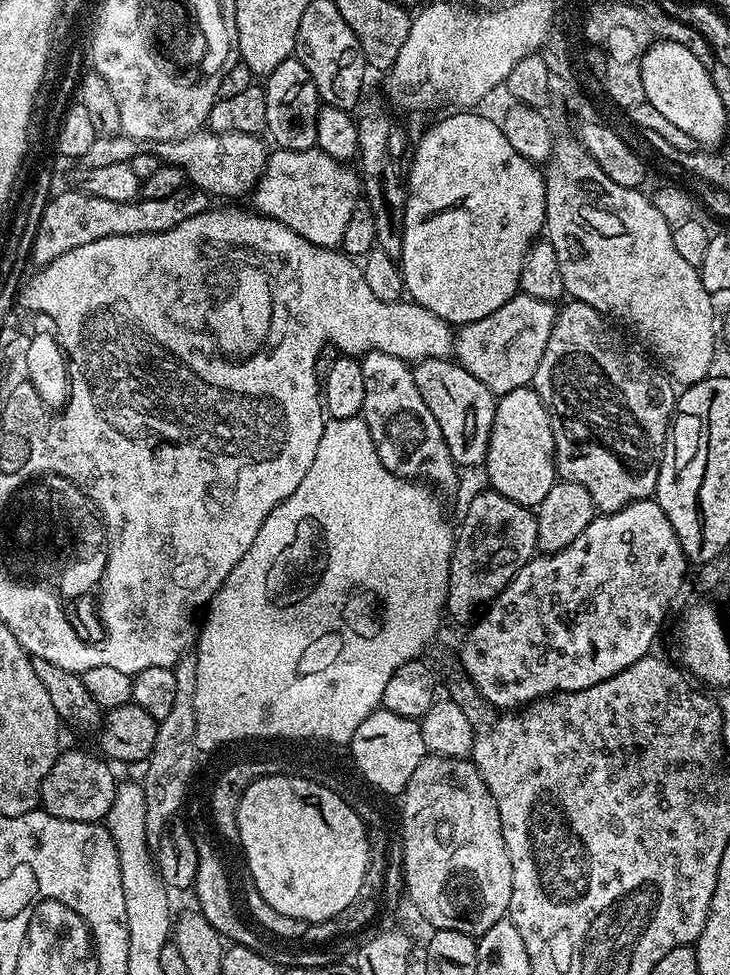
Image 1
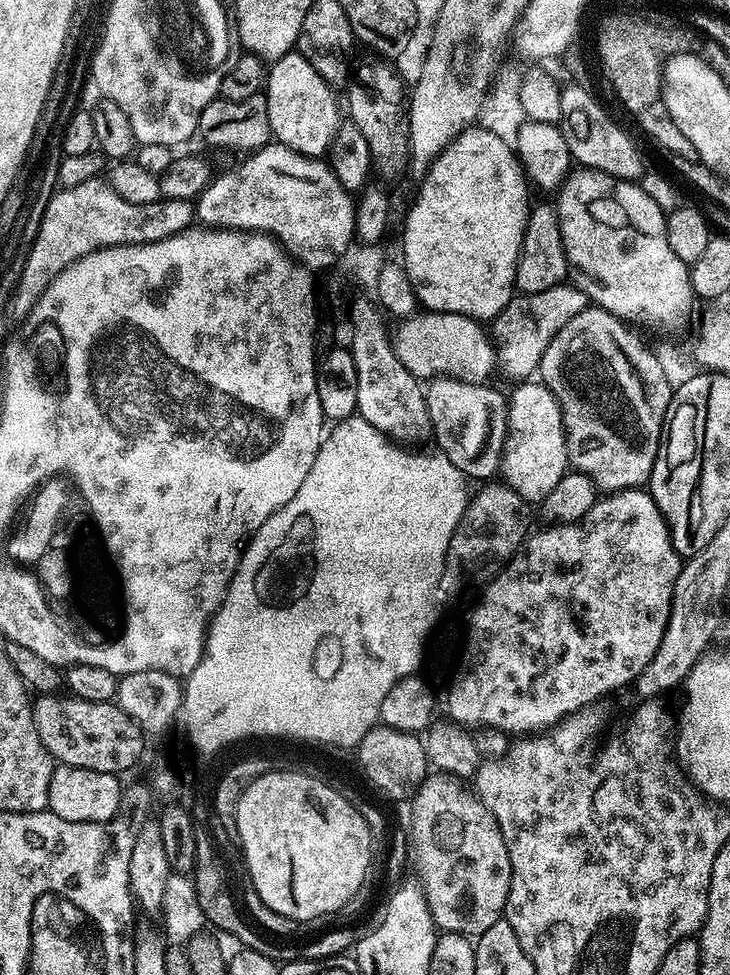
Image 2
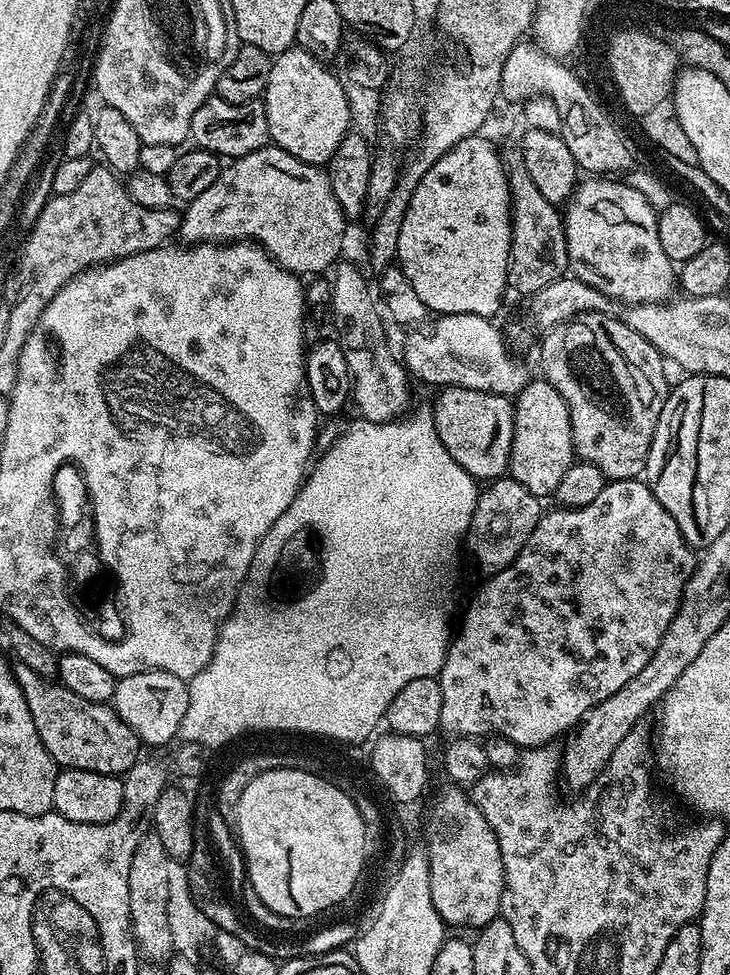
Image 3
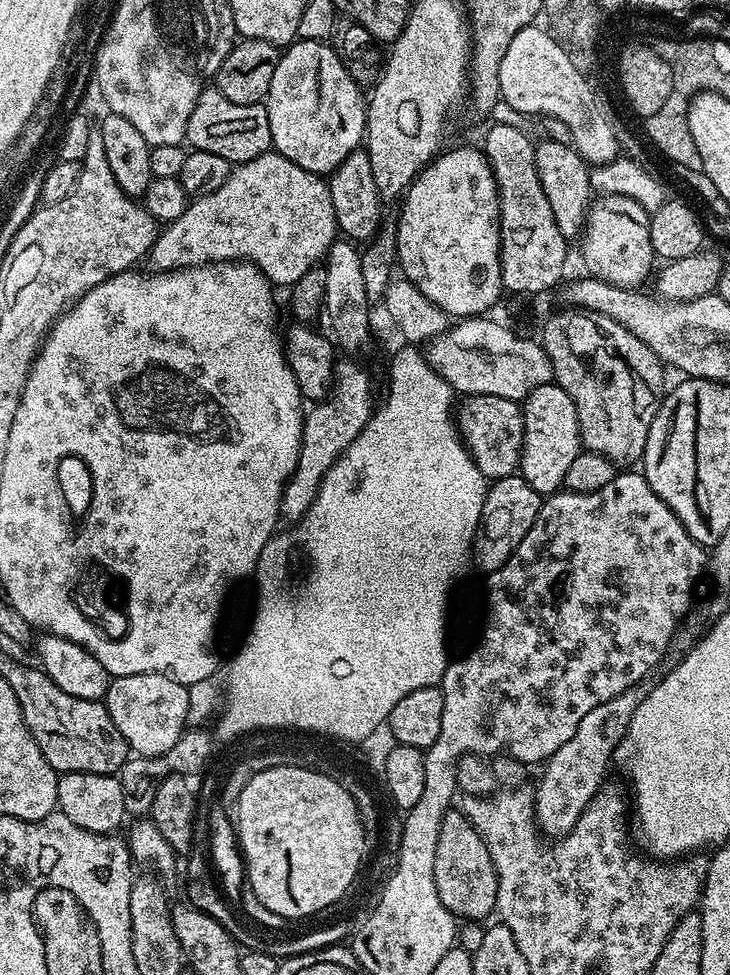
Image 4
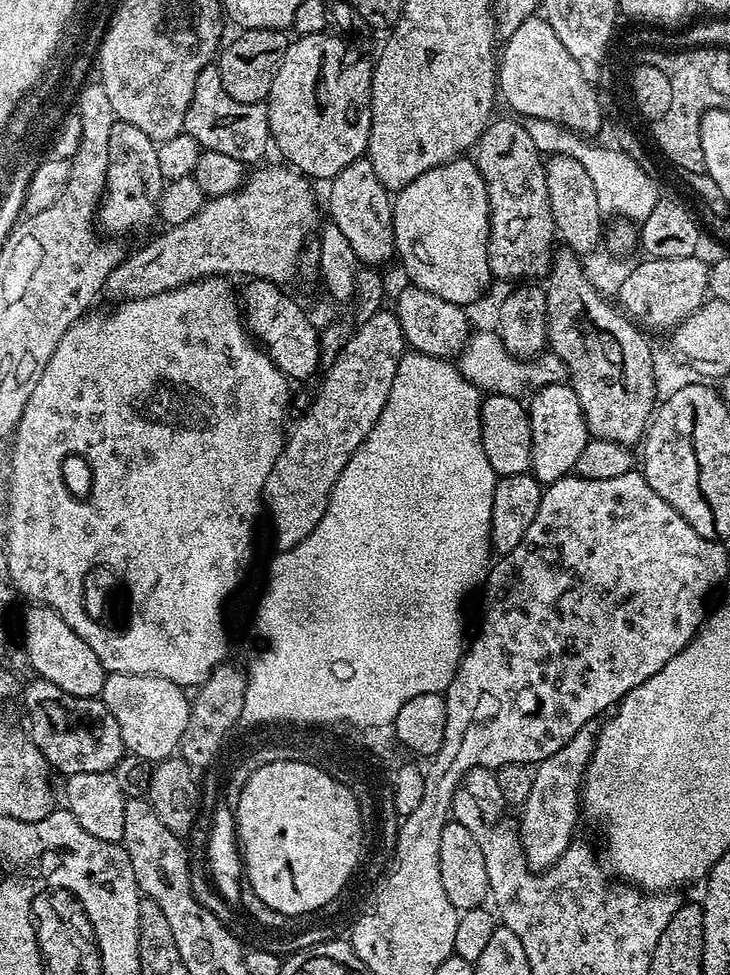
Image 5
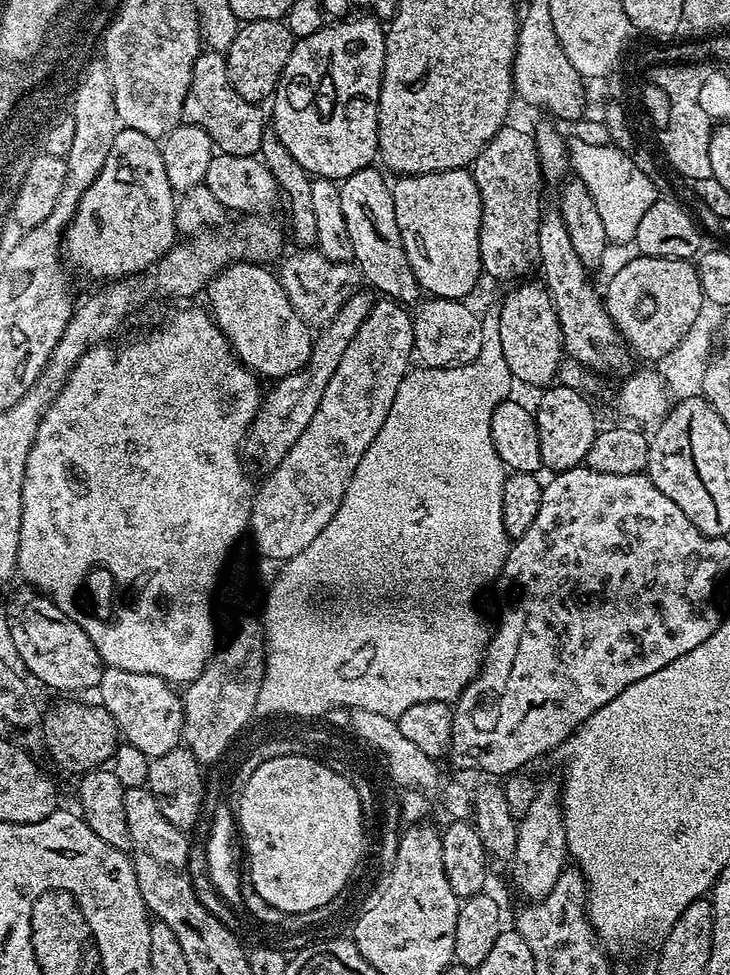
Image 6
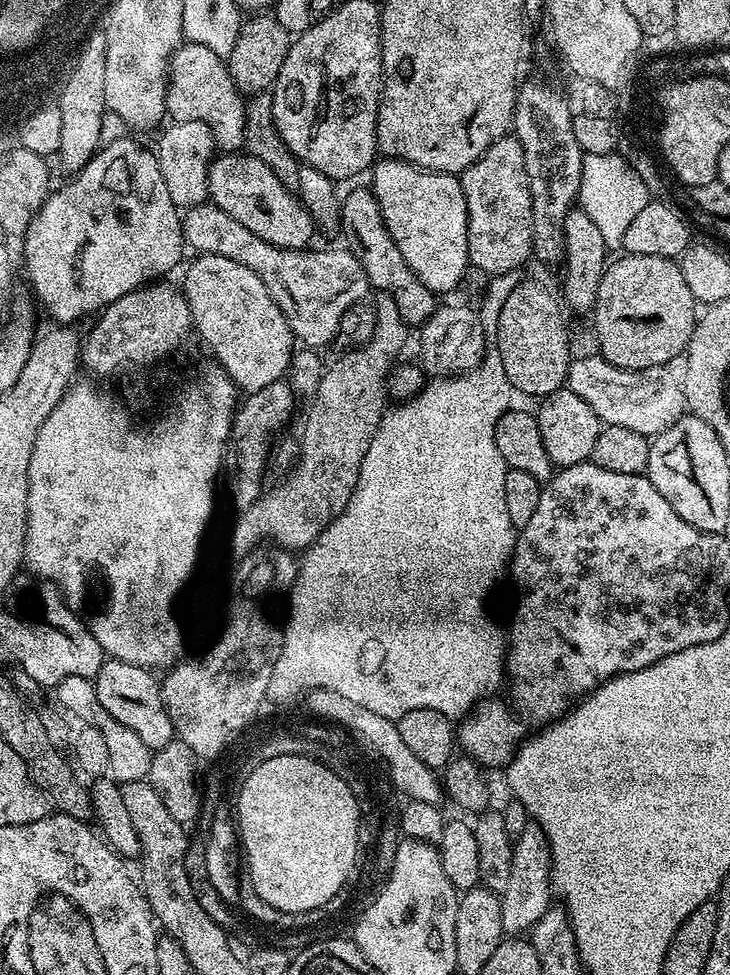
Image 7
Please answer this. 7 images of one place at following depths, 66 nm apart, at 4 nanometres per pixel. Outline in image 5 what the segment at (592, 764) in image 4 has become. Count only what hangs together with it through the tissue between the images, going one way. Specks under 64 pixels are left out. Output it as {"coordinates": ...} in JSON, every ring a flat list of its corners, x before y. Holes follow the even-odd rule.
{"coordinates":[[595,723,586,725,578,730,578,734,574,734,574,738,570,738,570,742,566,742,566,746,562,746,562,750,550,754,550,758,536,765,534,786,518,812,520,845,528,859,528,867,533,870,543,870,558,862,558,858,562,858,562,854,574,842,572,831,576,828,576,819,582,816,584,772,594,754,597,731]]}

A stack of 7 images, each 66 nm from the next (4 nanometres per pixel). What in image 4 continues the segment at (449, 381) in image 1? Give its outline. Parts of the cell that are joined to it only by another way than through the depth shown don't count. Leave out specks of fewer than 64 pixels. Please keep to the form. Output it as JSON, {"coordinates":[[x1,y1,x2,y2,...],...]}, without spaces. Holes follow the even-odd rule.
{"coordinates":[[470,396,463,402,465,404,458,408,458,431,478,470,482,470,485,480,489,482,513,475,520,467,520,447,524,437,524,413,521,405,514,400,493,396]]}

